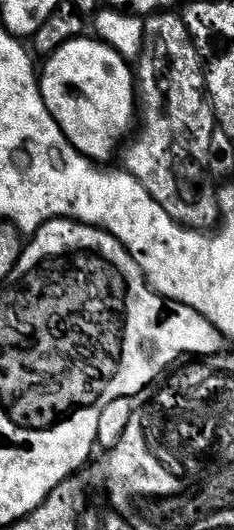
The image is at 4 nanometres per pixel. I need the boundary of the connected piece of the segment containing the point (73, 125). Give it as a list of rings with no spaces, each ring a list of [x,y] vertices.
[[[84,35],[75,41],[65,43],[65,47],[61,47],[46,58],[44,65],[47,66],[44,69],[42,66],[39,90],[45,107],[49,107],[49,115],[53,115],[65,139],[69,139],[69,143],[73,143],[73,147],[77,147],[77,151],[81,151],[81,155],[85,155],[90,161],[107,163],[115,152],[116,154],[120,152],[119,141],[126,142],[127,132],[136,124],[137,77],[128,60],[123,58],[113,46],[98,39],[90,41],[89,37]]]

